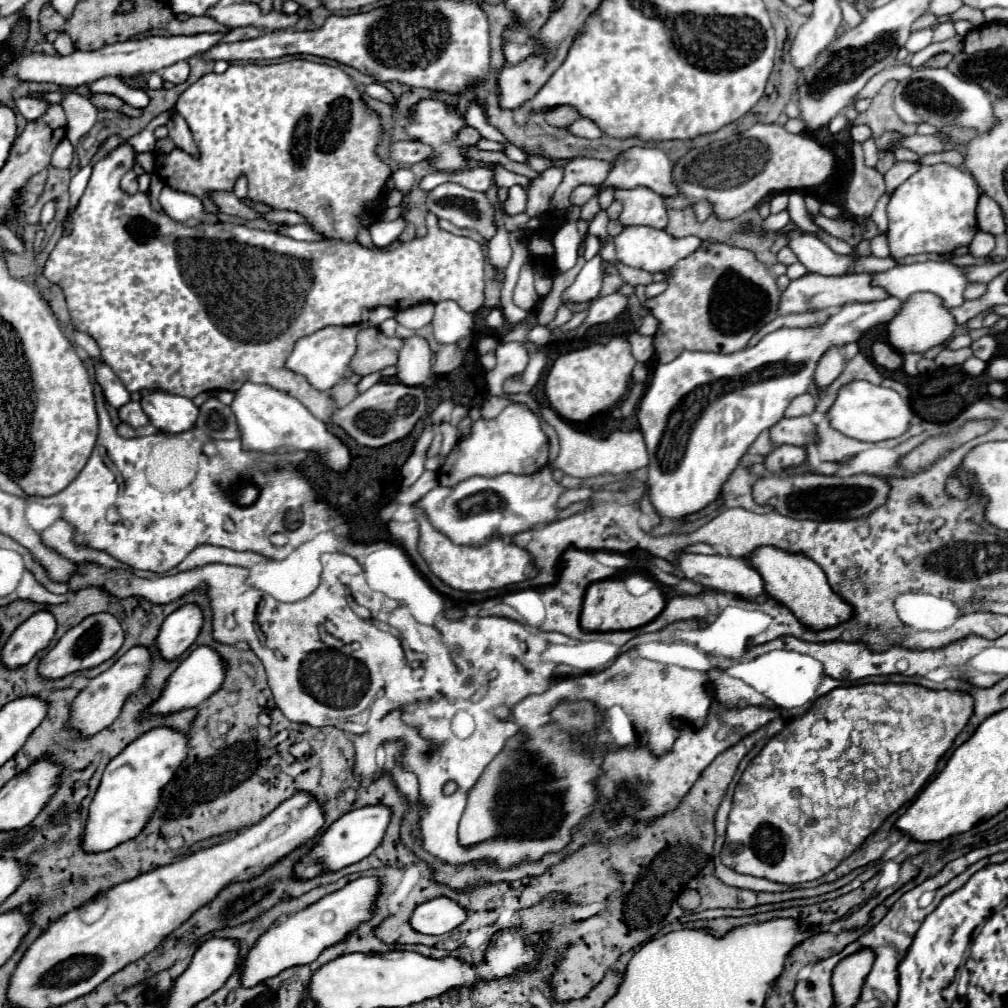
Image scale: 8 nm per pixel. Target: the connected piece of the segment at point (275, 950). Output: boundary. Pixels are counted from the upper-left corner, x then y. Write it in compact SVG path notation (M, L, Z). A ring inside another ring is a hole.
M362 877L348 883L344 889L326 895L304 911L286 917L282 923L274 923L272 929L268 929L250 949L242 969L242 985L254 987L288 967L312 963L326 947L344 941L348 935L352 935L352 931L358 929L358 925L370 921L376 915L376 897L380 891L382 881L378 877Z

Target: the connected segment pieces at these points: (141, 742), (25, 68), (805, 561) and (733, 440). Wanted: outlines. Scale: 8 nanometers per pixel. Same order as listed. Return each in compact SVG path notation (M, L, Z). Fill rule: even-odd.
M154 727L116 755L108 763L100 787L92 799L82 841L84 849L92 853L108 851L128 839L134 839L156 813L164 787L174 779L180 763L188 757L188 751L190 737L186 731L178 731L174 727Z
M202 33L202 35L178 35L178 37L146 37L146 39L134 39L134 41L124 41L124 43L114 43L108 47L102 47L98 51L74 51L72 55L66 57L50 57L42 53L28 53L18 59L14 59L6 69L4 75L14 73L16 77L24 81L36 81L36 83L56 83L62 87L80 87L80 85L90 85L98 79L104 77L118 77L118 79L128 79L128 77L140 77L140 75L150 75L154 71L160 71L164 67L170 67L172 63L186 61L192 55L204 53L210 47L214 47L224 33Z
M764 545L764 547L756 547L756 551L752 551L748 561L760 573L766 593L776 601L780 601L782 605L790 607L792 613L810 629L818 631L818 629L840 625L850 619L852 607L830 589L824 571L810 557L802 553L790 553L772 545Z
M886 297L872 303L848 303L818 327L780 329L766 335L758 345L736 353L684 351L674 361L658 365L644 393L644 403L640 401L638 409L640 431L650 455L646 485L650 487L650 501L654 509L664 517L684 517L710 505L754 439L762 431L776 425L784 417L790 401L806 393L806 389L814 383L816 363L826 349L832 345L858 341L874 325L888 323L888 319L900 311L900 303L902 301L896 297Z

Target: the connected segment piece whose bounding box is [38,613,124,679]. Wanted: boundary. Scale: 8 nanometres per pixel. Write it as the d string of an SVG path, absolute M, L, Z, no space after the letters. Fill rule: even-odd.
M96 613L86 617L80 625L72 627L64 633L64 637L58 641L58 645L48 651L48 655L40 661L40 675L46 679L58 679L82 669L92 669L104 661L108 661L124 643L124 631L118 623L118 619L110 613Z

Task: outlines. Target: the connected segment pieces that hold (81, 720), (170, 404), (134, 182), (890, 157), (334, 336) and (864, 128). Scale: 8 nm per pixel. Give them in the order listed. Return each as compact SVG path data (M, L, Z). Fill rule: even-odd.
M136 645L136 647L128 649L110 669L106 669L98 677L90 679L88 687L80 691L80 695L76 697L76 701L72 705L72 717L70 717L72 727L78 729L82 735L94 735L94 733L102 731L104 727L112 725L116 721L116 717L120 715L126 699L132 693L136 693L140 687L144 687L144 683L150 675L150 667L152 667L152 653L148 647Z
M166 391L142 393L140 405L148 415L150 423L158 431L182 433L194 427L198 417L198 407L182 395L172 395Z
M128 171L124 177L122 177L122 189L130 195L138 193L138 175L134 171Z
M882 151L882 153L878 155L878 165L876 165L876 169L878 169L880 173L886 173L894 163L896 163L894 153L890 153L890 151Z
M346 325L346 327L324 327L308 337L302 337L292 355L288 357L286 367L292 369L294 373L304 375L316 389L320 391L328 391L330 387L334 387L342 375L348 371L350 361L356 353L356 335L360 333L360 325Z
M856 125L856 127L852 127L852 129L850 129L850 135L852 135L854 141L860 141L860 143L874 137L874 135L872 135L872 129L870 129L868 125Z

